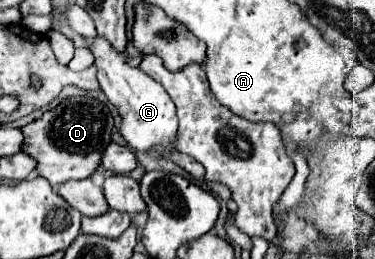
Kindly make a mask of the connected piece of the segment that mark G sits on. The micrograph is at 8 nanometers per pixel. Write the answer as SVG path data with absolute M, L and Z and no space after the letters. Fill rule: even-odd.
M103 37L91 39L89 45L97 59L95 67L97 67L99 85L103 87L103 93L107 95L107 99L117 107L117 113L121 117L119 135L127 141L127 145L139 153L151 153L157 145L177 151L175 147L177 113L175 113L175 103L167 95L167 91L149 75L145 75L141 69L129 67L125 61L125 55L111 49L111 45L103 41Z

